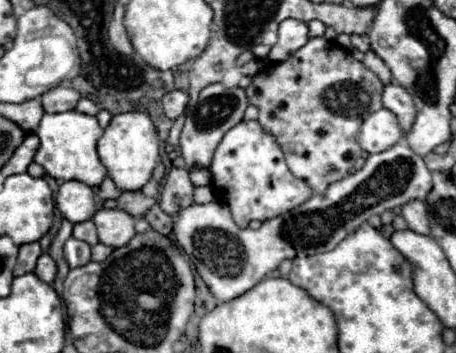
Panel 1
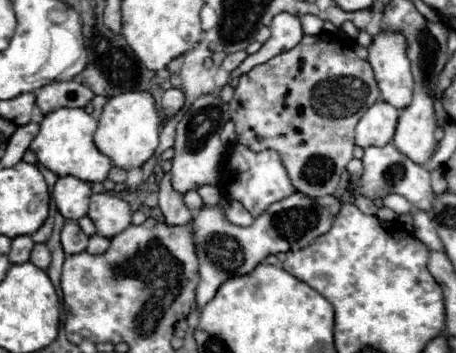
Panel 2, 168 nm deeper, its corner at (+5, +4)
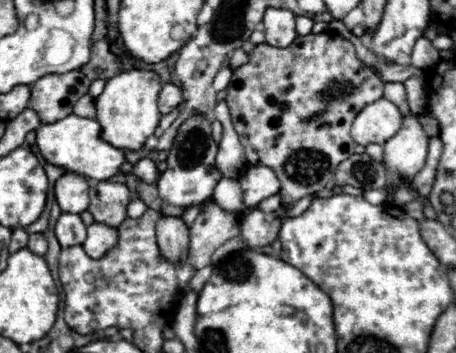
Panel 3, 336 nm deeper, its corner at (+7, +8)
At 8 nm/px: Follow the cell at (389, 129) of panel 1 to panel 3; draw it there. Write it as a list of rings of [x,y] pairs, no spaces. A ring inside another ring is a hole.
[[[380,98],[362,108],[352,124],[352,138],[354,142],[368,146],[368,144],[384,144],[392,138],[402,124],[402,114],[396,104],[386,98]]]

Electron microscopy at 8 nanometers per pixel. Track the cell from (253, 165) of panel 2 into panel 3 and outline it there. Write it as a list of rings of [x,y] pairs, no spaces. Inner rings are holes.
[[[248,166],[244,174],[238,178],[238,182],[244,190],[244,202],[252,208],[280,192],[278,176],[268,166]]]

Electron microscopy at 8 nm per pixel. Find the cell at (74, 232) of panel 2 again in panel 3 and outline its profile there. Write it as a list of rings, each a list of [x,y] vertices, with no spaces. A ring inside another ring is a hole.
[[[62,214],[56,222],[56,236],[62,248],[82,244],[86,240],[86,226],[78,214]]]

